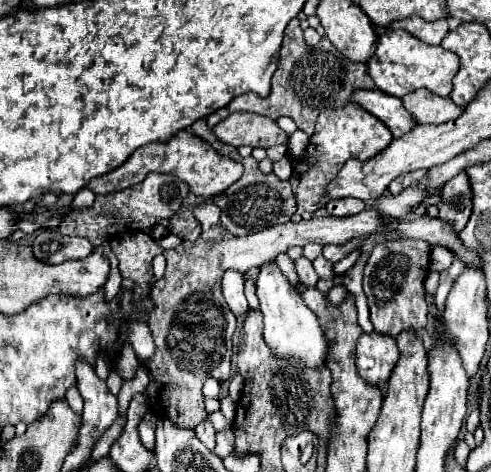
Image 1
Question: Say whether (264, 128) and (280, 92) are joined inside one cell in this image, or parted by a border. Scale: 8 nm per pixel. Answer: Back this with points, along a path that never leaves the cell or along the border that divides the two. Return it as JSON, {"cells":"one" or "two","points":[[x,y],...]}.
{"cells":"two","points":[[212,129],[217,124],[219,124],[221,120],[228,118],[233,112],[240,111],[252,112],[261,116],[266,116],[267,118],[276,121]]}

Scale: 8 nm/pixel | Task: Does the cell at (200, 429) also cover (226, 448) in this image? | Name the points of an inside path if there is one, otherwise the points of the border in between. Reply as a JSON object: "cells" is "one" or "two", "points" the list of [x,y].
{"cells":"two","points":[[213,451],[216,446],[216,432]]}

